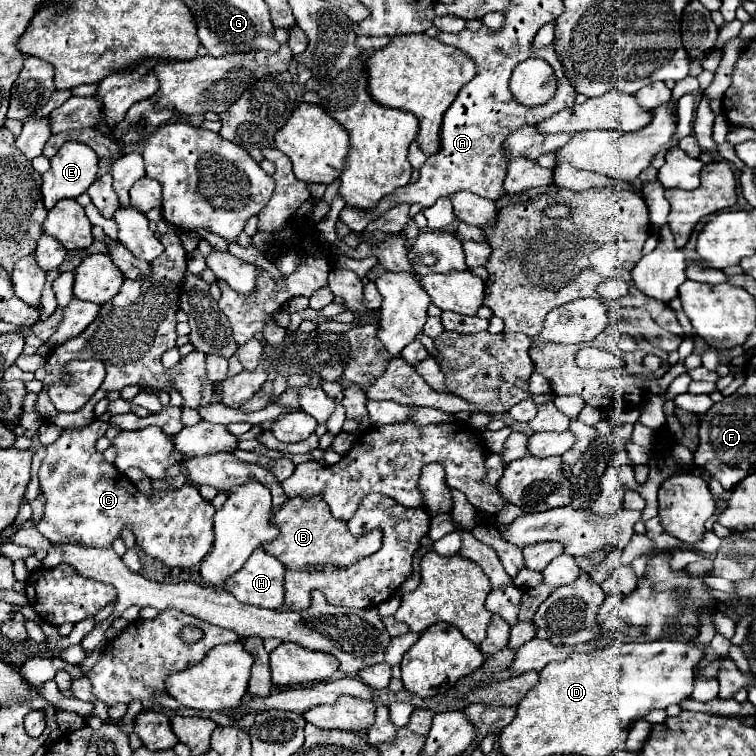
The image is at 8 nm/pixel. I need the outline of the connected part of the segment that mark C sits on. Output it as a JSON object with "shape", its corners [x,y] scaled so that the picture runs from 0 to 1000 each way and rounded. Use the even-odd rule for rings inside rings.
{"shape":[[[126,554],[123,560],[104,565],[104,567],[86,567],[81,578],[62,591],[62,602],[52,620],[54,649],[62,660],[60,681],[49,700],[60,713],[67,718],[99,718],[110,724],[147,724],[149,716],[160,708],[168,697],[176,702],[181,721],[200,734],[202,739],[213,742],[221,750],[255,750],[276,731],[282,721],[282,679],[284,671],[266,657],[263,647],[253,639],[245,639],[237,647],[202,647],[200,657],[189,655],[163,626],[157,626],[149,615],[136,610],[136,602],[128,599],[126,583],[139,575],[144,560]]]}

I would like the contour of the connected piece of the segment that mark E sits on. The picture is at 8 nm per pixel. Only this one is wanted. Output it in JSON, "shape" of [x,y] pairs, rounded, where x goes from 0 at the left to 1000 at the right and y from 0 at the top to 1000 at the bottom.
{"shape":[[[89,187],[73,208],[67,224],[57,231],[57,266],[70,276],[78,263],[102,263],[126,239],[131,208],[126,200],[104,187]]]}

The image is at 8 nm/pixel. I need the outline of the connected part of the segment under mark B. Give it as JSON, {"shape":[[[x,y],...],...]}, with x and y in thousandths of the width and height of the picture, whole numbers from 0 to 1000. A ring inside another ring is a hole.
{"shape":[[[380,660],[374,671],[364,679],[361,687],[369,697],[372,705],[364,716],[351,718],[348,726],[366,737],[380,753],[393,753],[393,750],[422,750],[433,745],[446,745],[448,750],[467,747],[472,739],[480,739],[485,734],[493,734],[504,724],[507,705],[504,702],[491,702],[485,708],[464,708],[459,700],[459,692],[451,687],[443,687],[427,665],[427,660]]]}

